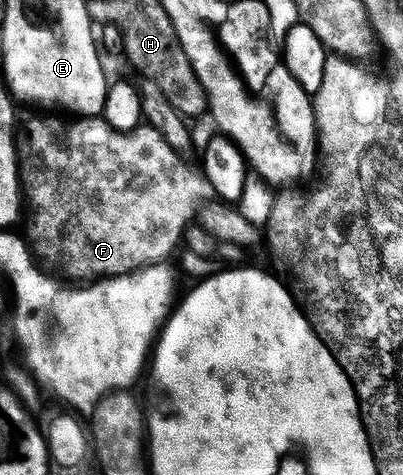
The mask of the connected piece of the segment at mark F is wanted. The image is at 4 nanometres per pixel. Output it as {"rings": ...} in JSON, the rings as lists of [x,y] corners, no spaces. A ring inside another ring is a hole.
{"rings":[[[50,116],[50,117],[54,117],[54,118],[34,118],[31,120],[30,123],[27,124],[26,142],[24,138],[24,153],[21,155],[21,158],[20,158],[20,170],[21,170],[20,177],[22,179],[22,185],[24,187],[24,194],[25,194],[25,197],[28,199],[29,205],[30,205],[30,202],[32,205],[34,205],[34,238],[35,238],[34,246],[35,247],[33,246],[33,249],[36,251],[36,254],[37,254],[36,249],[38,249],[39,255],[37,254],[37,257],[41,259],[43,263],[45,263],[44,261],[46,261],[47,264],[51,266],[51,268],[49,267],[51,271],[59,270],[59,272],[58,271],[54,271],[54,272],[57,272],[59,275],[61,275],[63,279],[73,280],[75,283],[78,283],[78,284],[85,283],[87,280],[105,280],[108,278],[123,278],[125,274],[136,274],[138,273],[139,270],[146,269],[147,266],[156,266],[156,265],[165,263],[167,261],[166,257],[168,257],[169,254],[172,253],[173,250],[177,248],[177,246],[180,246],[180,243],[183,241],[187,226],[191,225],[191,223],[195,221],[194,213],[197,212],[198,205],[200,205],[201,202],[205,200],[205,198],[213,199],[215,197],[215,192],[207,182],[206,176],[204,175],[203,171],[199,169],[198,166],[197,168],[194,166],[189,166],[189,164],[185,162],[186,158],[183,157],[181,153],[178,153],[177,151],[173,150],[173,148],[170,147],[165,142],[164,136],[162,136],[160,132],[154,130],[153,127],[151,127],[150,125],[142,124],[138,127],[137,130],[133,130],[130,133],[122,133],[120,131],[114,130],[113,127],[111,127],[109,123],[106,122],[106,119],[102,116],[99,116],[97,118],[78,118],[77,120],[66,120],[70,122],[61,122],[61,120],[58,119],[61,117],[58,117],[58,116]]]}

